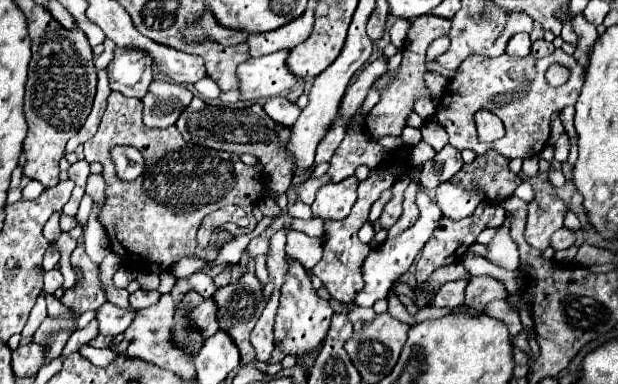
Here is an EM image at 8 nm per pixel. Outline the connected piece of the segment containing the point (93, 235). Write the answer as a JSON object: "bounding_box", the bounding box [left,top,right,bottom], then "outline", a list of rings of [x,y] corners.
{"bounding_box":[83,198,111,263],"outline":[[[106,198],[100,204],[95,204],[92,207],[91,215],[89,215],[89,221],[85,225],[85,233],[83,233],[83,239],[85,239],[85,251],[87,255],[95,261],[95,263],[101,263],[105,259],[105,255],[111,251],[109,245],[107,245],[107,235],[103,233],[101,225],[99,225],[98,215],[100,214]]]}

